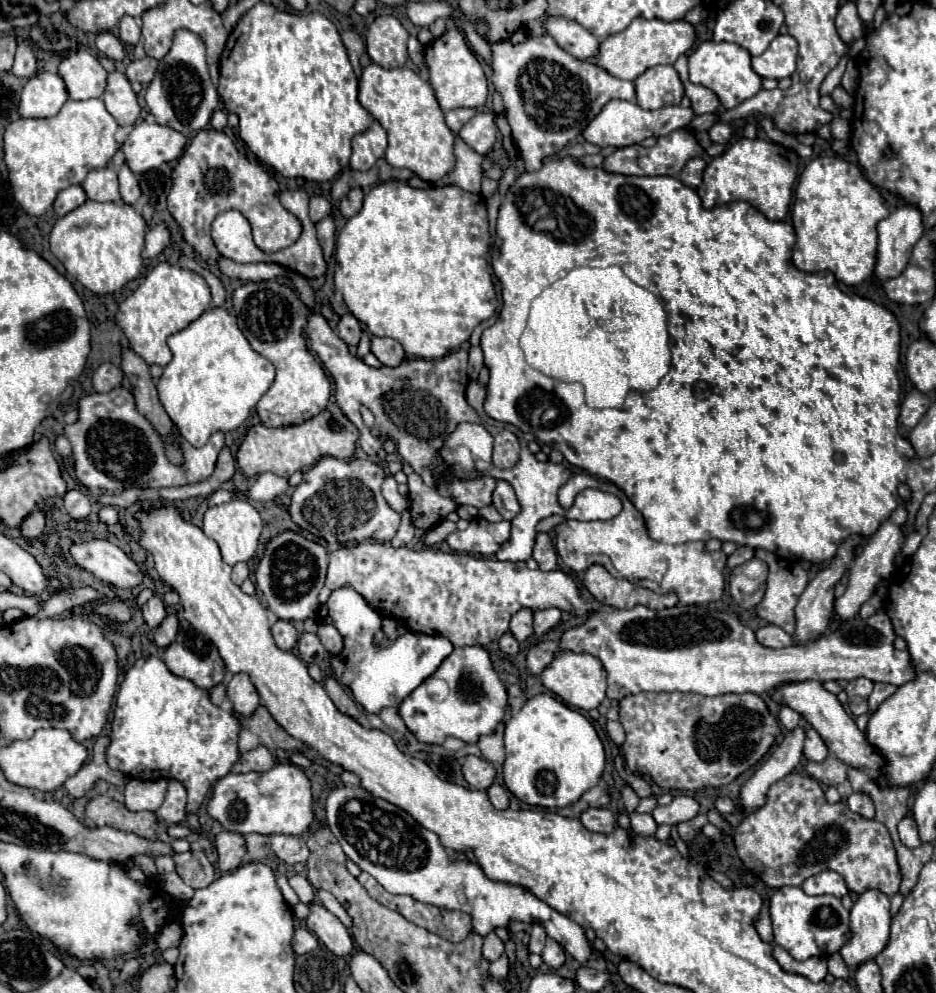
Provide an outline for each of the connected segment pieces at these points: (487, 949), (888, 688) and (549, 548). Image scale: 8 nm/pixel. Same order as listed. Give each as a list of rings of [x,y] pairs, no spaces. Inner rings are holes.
[[[491,931],[491,933],[485,937],[485,943],[483,943],[483,957],[485,957],[487,961],[495,961],[501,953],[503,953],[503,941]]]
[[[875,683],[875,689],[873,689],[873,693],[869,695],[869,711],[875,713],[877,707],[879,707],[887,697],[891,697],[895,691],[897,691],[895,685],[889,685],[889,683],[887,683],[887,685],[885,685],[885,683]]]
[[[537,533],[535,547],[533,547],[533,559],[539,563],[541,571],[553,571],[557,567],[557,551],[547,533]]]

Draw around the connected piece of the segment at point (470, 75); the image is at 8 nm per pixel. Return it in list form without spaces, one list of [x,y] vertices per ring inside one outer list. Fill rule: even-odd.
[[[453,27],[447,29],[445,35],[425,45],[425,65],[429,73],[429,83],[435,89],[437,101],[443,111],[451,111],[457,107],[475,107],[481,109],[487,101],[487,77],[483,73],[481,63],[473,55],[473,51],[467,45],[467,39],[461,29]]]

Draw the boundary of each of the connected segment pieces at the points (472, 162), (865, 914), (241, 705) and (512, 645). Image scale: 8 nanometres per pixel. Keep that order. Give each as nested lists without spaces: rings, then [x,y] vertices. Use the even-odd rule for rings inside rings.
[[[455,135],[455,169],[443,177],[443,185],[457,185],[469,193],[481,193],[481,163],[483,155],[471,151],[461,137]]]
[[[865,891],[863,895],[859,895],[855,905],[851,907],[853,937],[839,951],[839,955],[843,957],[843,961],[847,963],[847,967],[851,971],[855,971],[855,967],[859,967],[859,963],[865,963],[867,959],[875,959],[879,955],[879,951],[883,951],[883,947],[887,947],[887,939],[891,933],[889,931],[889,923],[891,923],[889,907],[891,907],[889,897],[883,895],[881,891]]]
[[[247,673],[231,675],[227,683],[227,697],[239,715],[253,715],[259,707],[259,695]]]
[[[505,633],[501,639],[499,639],[499,649],[507,655],[517,655],[519,653],[519,643],[515,641],[515,637],[511,633]]]

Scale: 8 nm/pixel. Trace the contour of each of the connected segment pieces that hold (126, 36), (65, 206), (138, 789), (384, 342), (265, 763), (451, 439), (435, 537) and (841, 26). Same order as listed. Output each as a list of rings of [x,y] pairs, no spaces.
[[[125,15],[119,23],[119,39],[125,43],[125,45],[135,45],[139,39],[141,39],[141,29],[139,25],[135,23],[133,17]]]
[[[71,185],[71,187],[63,189],[63,191],[57,195],[53,209],[55,209],[55,213],[57,213],[59,217],[63,217],[63,215],[67,215],[69,211],[73,211],[75,207],[81,207],[85,201],[87,201],[87,195],[85,195],[83,187],[81,187],[81,185]]]
[[[131,779],[125,787],[125,807],[131,811],[157,811],[167,791],[167,779],[139,781]]]
[[[371,335],[371,353],[387,367],[397,367],[405,357],[405,351],[399,341],[375,335]]]
[[[259,745],[253,751],[243,753],[239,759],[239,771],[243,771],[243,773],[247,773],[247,771],[263,773],[263,771],[269,771],[273,765],[275,765],[275,759],[269,753],[269,749],[263,745]]]
[[[461,423],[455,433],[451,433],[445,441],[445,449],[455,449],[455,445],[465,445],[473,453],[473,457],[491,461],[493,437],[479,423]]]
[[[441,521],[441,523],[437,523],[435,527],[431,527],[429,531],[425,531],[425,535],[423,535],[423,545],[425,547],[433,547],[435,543],[441,543],[441,541],[445,541],[445,537],[449,535],[449,533],[453,533],[457,529],[457,525],[453,523],[453,521]]]
[[[847,1],[845,5],[841,5],[835,25],[845,43],[851,43],[853,39],[863,37],[863,21],[861,21],[861,17],[857,13],[857,5],[853,1]]]

